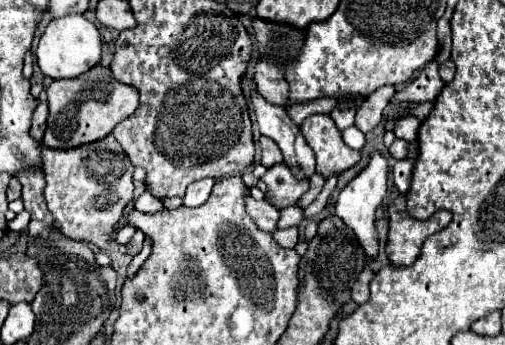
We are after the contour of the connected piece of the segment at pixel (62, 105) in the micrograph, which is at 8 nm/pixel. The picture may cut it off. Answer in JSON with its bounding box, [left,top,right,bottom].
[43,66,139,148]

